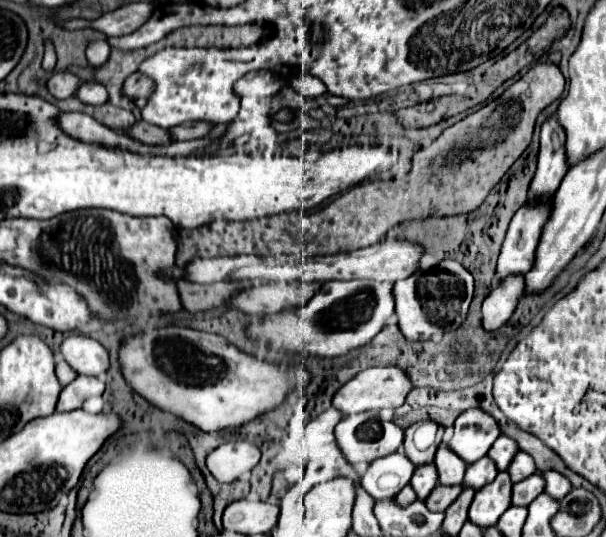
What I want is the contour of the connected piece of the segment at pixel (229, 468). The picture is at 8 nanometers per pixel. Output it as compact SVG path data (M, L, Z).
M230 441L216 447L206 465L220 483L236 481L242 473L250 471L260 461L260 449L250 441Z

